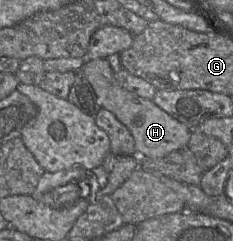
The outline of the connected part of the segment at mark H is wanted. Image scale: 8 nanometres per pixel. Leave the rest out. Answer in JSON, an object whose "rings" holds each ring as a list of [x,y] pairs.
{"rings":[[[107,58],[86,59],[81,71],[93,87],[102,108],[112,112],[129,129],[139,157],[158,159],[187,147],[191,130],[157,106],[153,100],[140,97],[120,86]]]}

